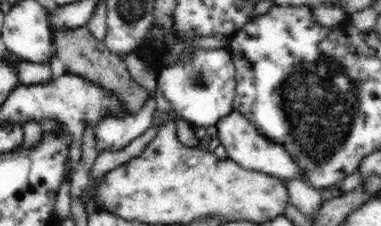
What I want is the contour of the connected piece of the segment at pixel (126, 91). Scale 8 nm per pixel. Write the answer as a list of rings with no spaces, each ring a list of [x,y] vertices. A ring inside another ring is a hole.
[[[86,26],[74,29],[74,31],[54,31],[53,42],[55,55],[60,58],[68,73],[82,76],[110,90],[122,102],[124,112],[136,113],[146,103],[149,97],[146,88],[132,79],[122,62],[122,56],[112,54],[106,44],[94,38]]]

